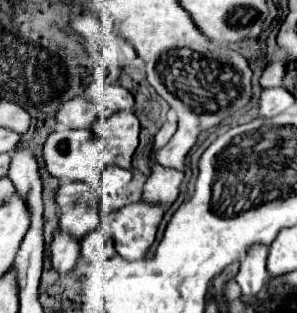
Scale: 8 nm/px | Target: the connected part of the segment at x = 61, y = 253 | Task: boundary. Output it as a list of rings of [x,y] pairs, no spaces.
[[[57,229],[53,233],[53,243],[51,243],[53,269],[57,269],[61,275],[65,275],[73,269],[77,257],[79,257],[79,241],[73,235]]]

